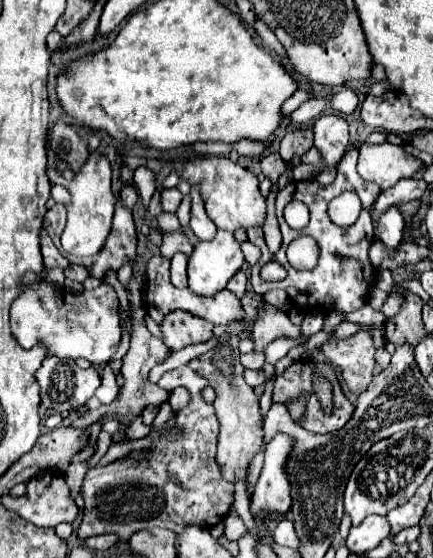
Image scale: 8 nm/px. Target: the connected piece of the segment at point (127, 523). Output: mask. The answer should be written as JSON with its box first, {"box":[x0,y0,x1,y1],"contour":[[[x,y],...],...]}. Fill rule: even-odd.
{"box":[77,367,233,541],"contour":[[[177,367],[166,372],[158,382],[158,386],[165,390],[166,384],[167,388],[173,389],[179,385],[187,387],[191,391],[191,403],[177,411],[165,425],[145,461],[123,459],[87,471],[81,485],[81,495],[85,499],[83,521],[77,531],[81,539],[115,533],[119,539],[129,541],[133,533],[151,527],[165,527],[183,533],[189,525],[213,527],[227,517],[233,505],[233,485],[221,477],[215,461],[219,423],[215,409],[201,397],[201,389],[207,381],[189,367]],[[171,425],[183,429],[185,437],[169,437]]]}

